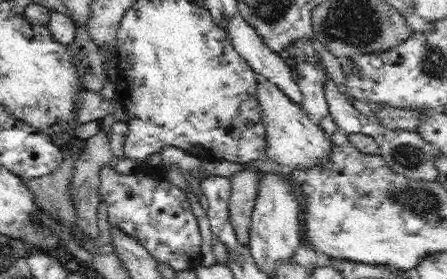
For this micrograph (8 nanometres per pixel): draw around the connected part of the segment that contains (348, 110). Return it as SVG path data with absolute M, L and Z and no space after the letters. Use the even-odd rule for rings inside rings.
M328 75L324 93L328 102L328 112L340 130L344 130L348 134L361 133L371 136L382 125L377 118L359 112L355 105L339 91L337 85Z

